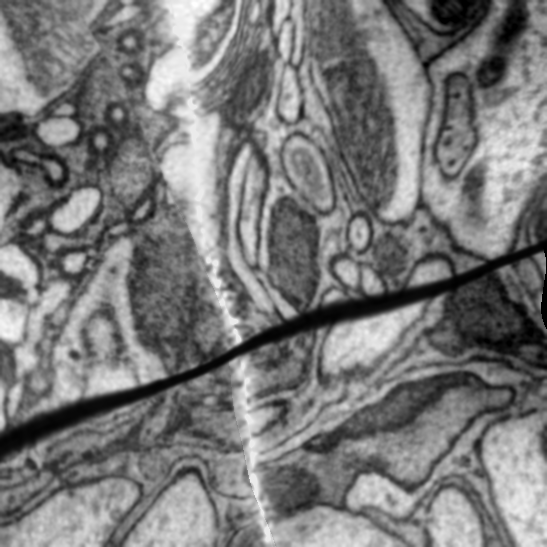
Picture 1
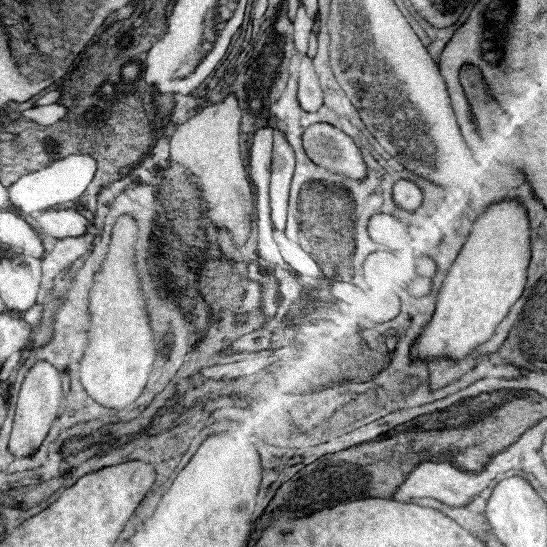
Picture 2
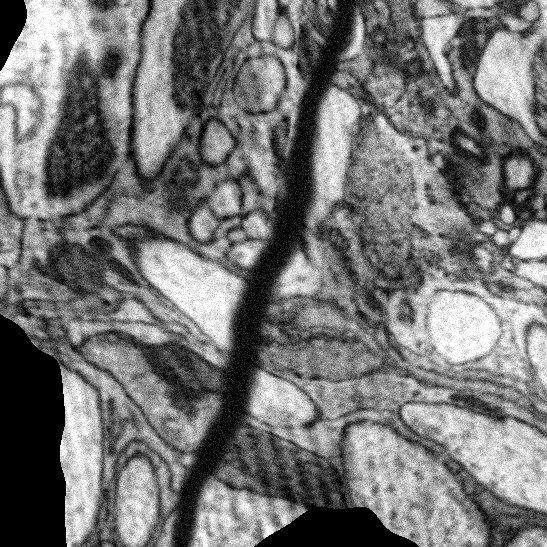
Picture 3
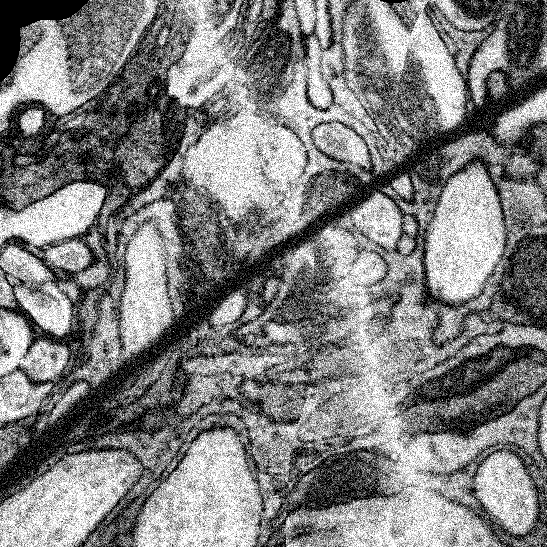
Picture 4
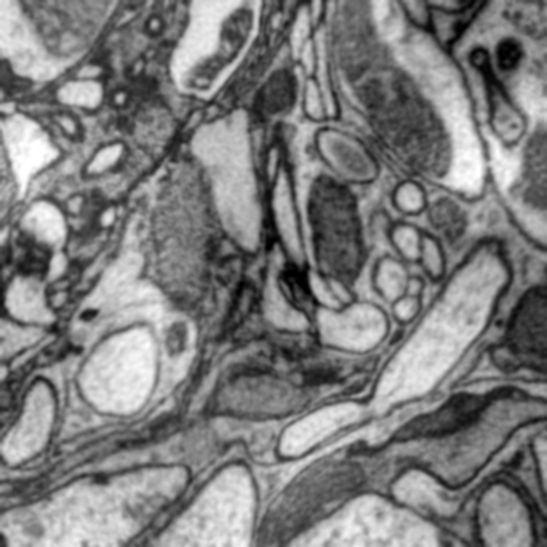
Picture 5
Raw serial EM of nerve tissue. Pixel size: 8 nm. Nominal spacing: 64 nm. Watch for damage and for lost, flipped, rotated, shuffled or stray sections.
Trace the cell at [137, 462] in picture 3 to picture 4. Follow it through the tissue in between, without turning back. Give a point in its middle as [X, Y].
[505, 490]

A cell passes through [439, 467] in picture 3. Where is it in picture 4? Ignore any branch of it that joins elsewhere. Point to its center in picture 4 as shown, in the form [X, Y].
[194, 538]

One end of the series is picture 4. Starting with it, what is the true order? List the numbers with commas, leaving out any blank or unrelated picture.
4, 2, 1, 5, 3

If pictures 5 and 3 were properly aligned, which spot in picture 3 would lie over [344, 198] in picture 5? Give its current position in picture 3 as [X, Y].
[277, 133]

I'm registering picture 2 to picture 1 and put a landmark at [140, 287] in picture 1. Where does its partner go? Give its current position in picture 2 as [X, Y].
[151, 251]

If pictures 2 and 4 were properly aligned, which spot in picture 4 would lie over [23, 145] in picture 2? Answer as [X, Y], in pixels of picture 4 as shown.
[46, 169]

